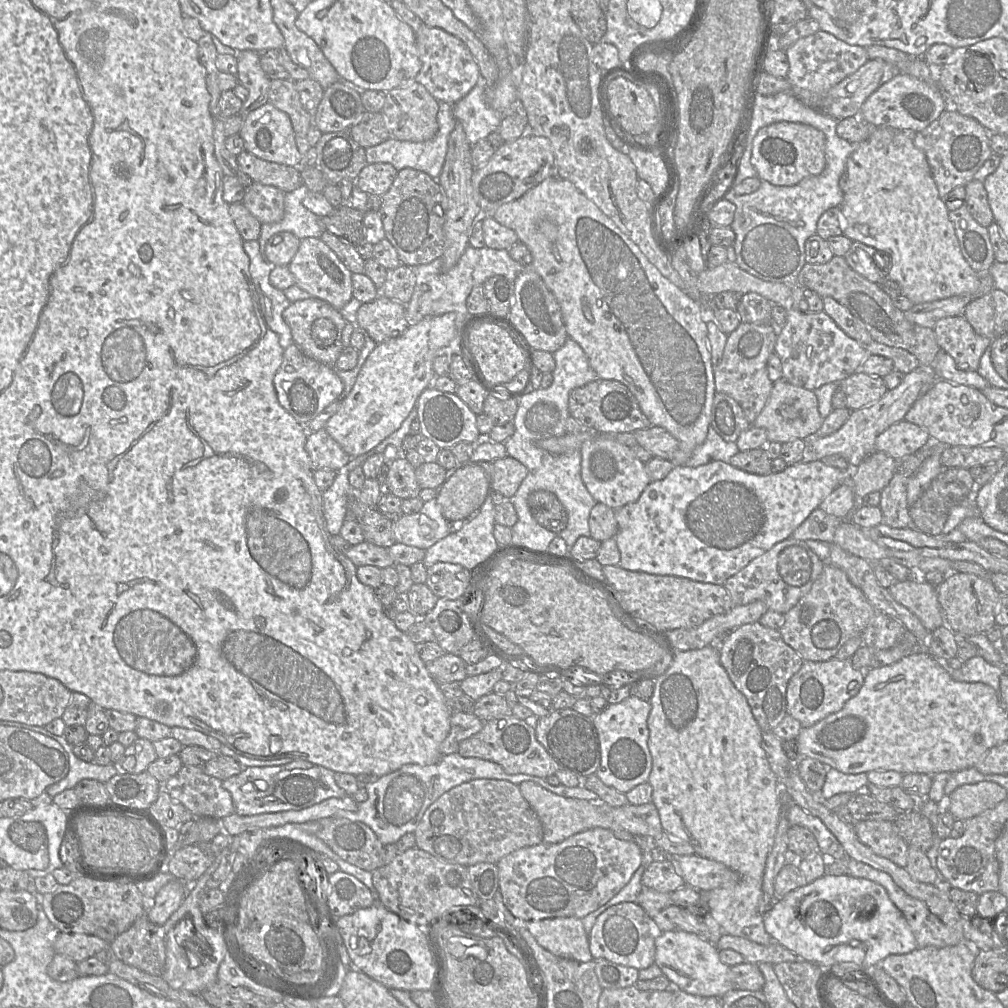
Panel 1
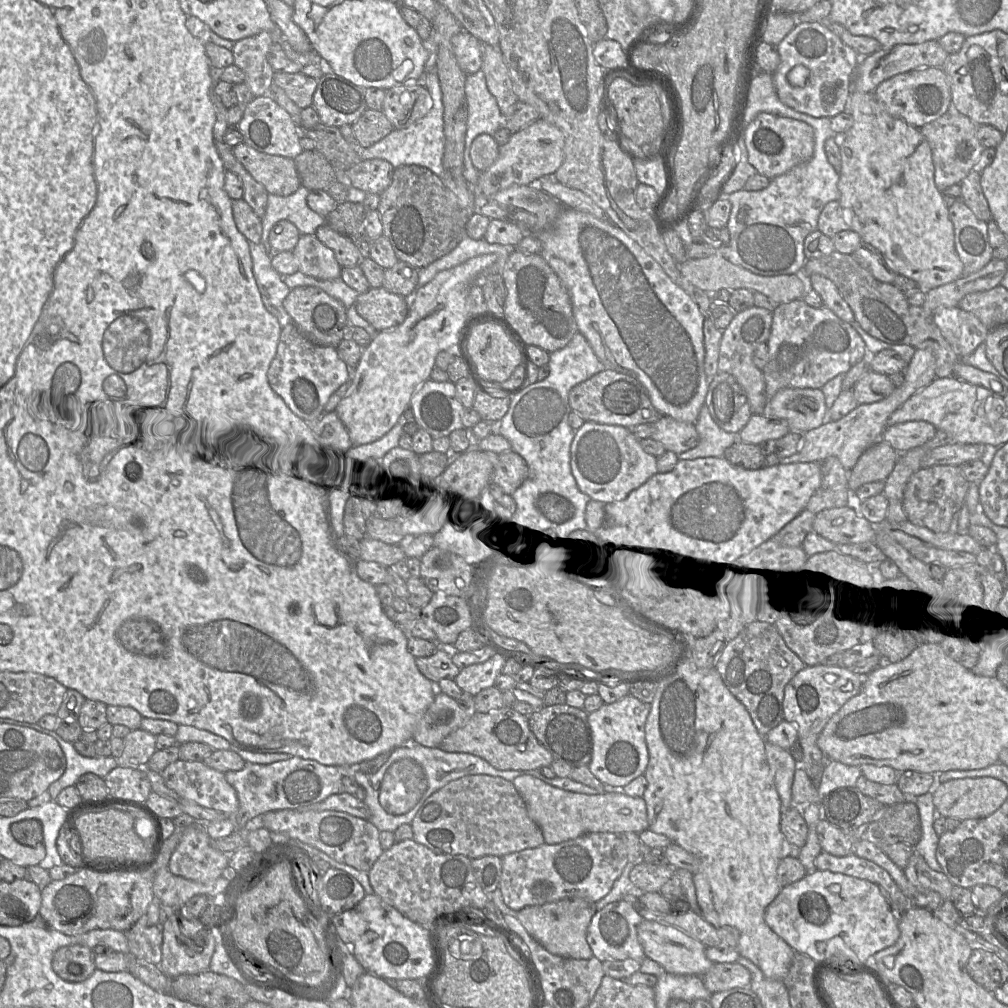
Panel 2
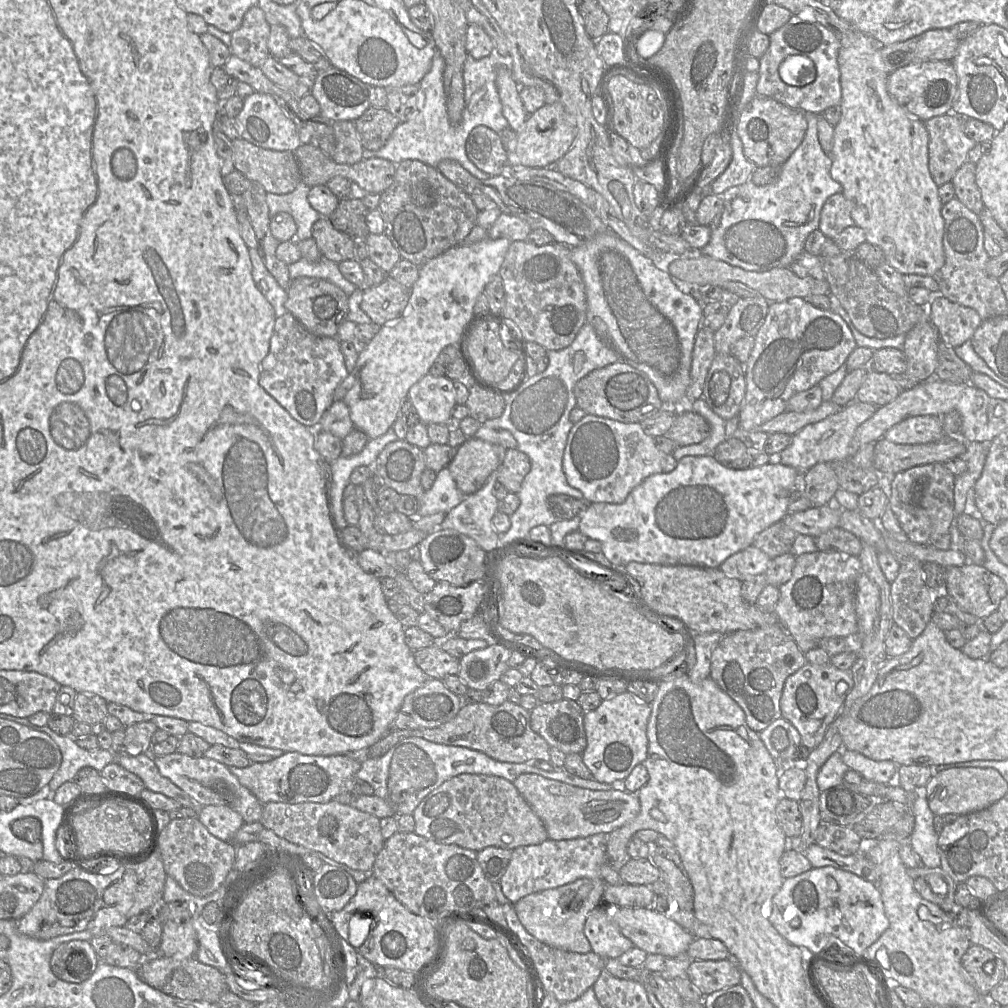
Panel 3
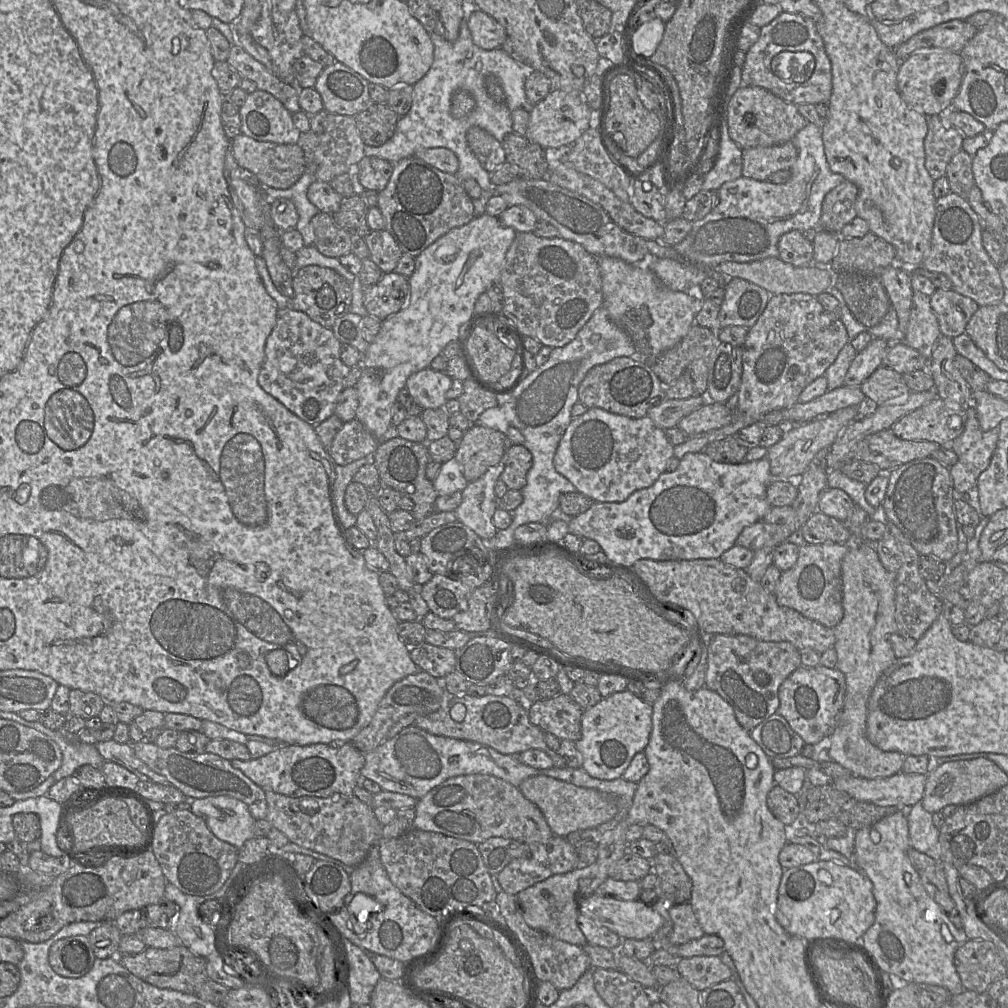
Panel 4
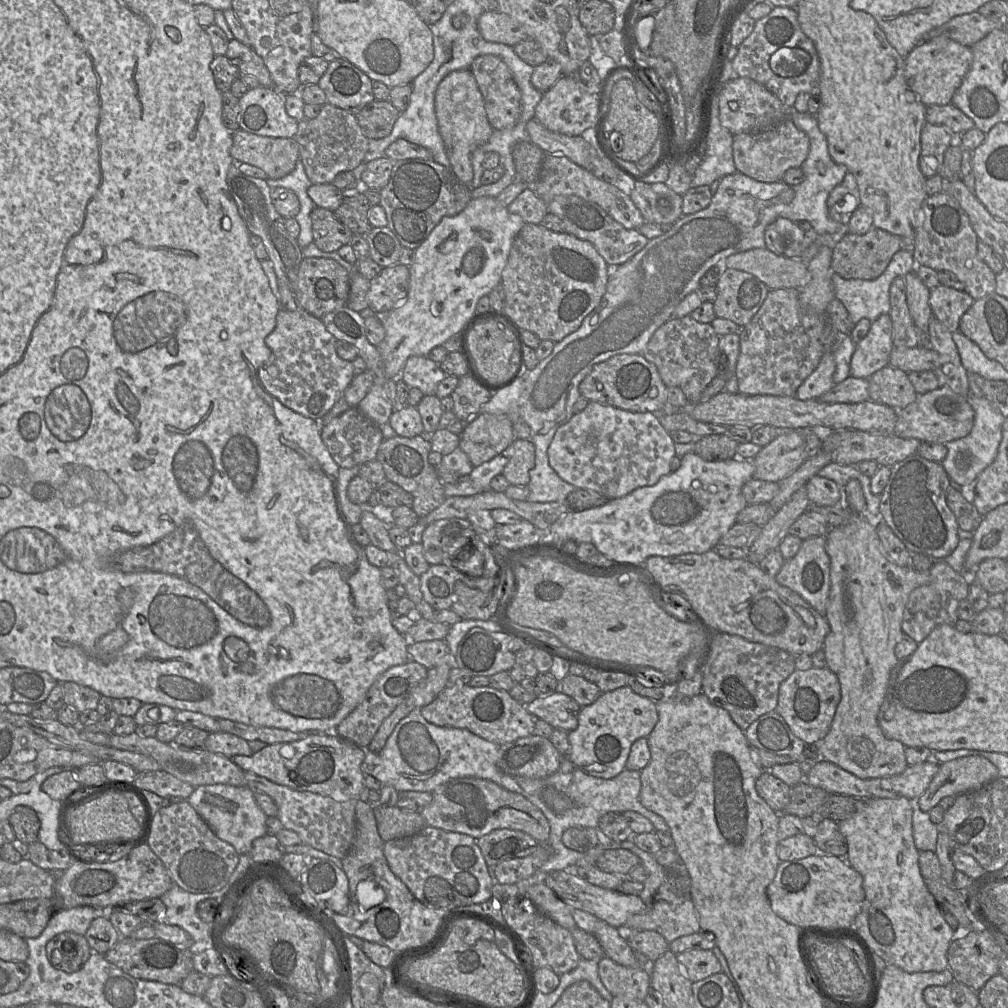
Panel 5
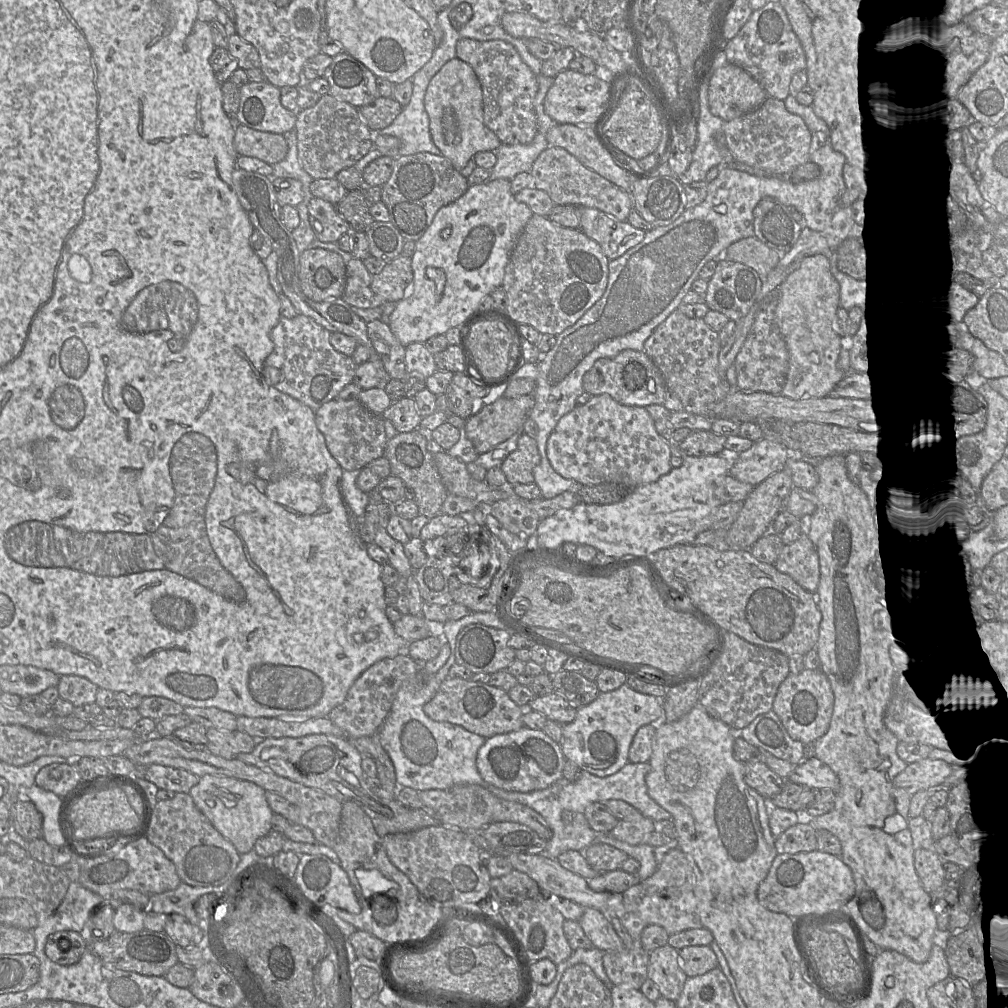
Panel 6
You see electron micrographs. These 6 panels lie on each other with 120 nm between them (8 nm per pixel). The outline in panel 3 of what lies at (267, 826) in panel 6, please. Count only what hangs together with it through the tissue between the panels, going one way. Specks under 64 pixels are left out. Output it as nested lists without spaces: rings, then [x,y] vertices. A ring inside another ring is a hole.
[[[224,805],[200,807],[197,818],[213,836],[231,843],[235,833],[244,824],[238,812]]]

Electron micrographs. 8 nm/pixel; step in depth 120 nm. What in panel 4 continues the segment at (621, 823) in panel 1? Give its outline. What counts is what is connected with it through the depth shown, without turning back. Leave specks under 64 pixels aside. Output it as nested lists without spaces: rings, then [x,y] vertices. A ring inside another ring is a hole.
[[[531,776],[518,789],[543,813],[555,836],[565,837],[572,832],[595,828],[612,820],[618,812],[614,795],[592,788],[579,787],[549,776]]]

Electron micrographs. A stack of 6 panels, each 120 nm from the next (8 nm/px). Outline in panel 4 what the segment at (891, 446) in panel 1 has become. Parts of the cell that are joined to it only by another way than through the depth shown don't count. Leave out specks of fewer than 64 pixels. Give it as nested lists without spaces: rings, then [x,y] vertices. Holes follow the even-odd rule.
[[[936,397],[901,417],[891,429],[897,437],[903,440],[931,441],[941,446],[949,446],[955,438],[962,434],[965,424],[966,410],[964,408],[955,402]]]

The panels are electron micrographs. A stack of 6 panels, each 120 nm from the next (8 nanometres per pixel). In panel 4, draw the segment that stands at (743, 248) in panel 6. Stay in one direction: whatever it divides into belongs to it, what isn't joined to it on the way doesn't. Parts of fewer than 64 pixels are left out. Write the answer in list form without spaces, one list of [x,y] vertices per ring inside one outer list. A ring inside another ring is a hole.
[[[768,257],[762,260],[744,263],[727,261],[721,263],[718,268],[725,274],[742,278],[764,288],[771,295],[807,293],[817,296],[822,292],[827,292],[832,286],[830,264],[816,264],[814,262],[812,265],[806,267],[796,267],[784,262],[780,257]]]

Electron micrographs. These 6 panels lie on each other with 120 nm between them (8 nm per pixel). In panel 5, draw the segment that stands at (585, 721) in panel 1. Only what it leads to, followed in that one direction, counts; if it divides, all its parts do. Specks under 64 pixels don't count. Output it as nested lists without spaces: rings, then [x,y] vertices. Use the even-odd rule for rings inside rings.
[[[557,691],[546,697],[537,697],[528,705],[523,706],[531,715],[544,720],[553,728],[570,732],[578,727],[581,706],[562,692]]]

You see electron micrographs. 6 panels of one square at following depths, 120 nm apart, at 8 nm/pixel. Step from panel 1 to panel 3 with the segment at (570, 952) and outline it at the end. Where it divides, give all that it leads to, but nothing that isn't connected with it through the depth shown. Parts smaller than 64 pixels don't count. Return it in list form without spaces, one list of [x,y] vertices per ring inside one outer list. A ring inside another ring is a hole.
[[[579,878],[556,888],[528,894],[514,903],[514,908],[524,928],[541,942],[558,949],[584,954],[592,951],[584,934],[585,920],[590,911],[602,903],[605,887],[606,883],[602,878]]]

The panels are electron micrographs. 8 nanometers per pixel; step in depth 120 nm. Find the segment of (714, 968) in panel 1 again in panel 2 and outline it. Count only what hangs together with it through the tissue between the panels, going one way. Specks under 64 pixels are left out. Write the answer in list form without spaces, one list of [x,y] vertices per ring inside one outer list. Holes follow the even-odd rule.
[[[643,919],[637,927],[637,936],[645,956],[657,962],[667,973],[702,977],[714,964],[705,955],[705,945],[671,925]]]

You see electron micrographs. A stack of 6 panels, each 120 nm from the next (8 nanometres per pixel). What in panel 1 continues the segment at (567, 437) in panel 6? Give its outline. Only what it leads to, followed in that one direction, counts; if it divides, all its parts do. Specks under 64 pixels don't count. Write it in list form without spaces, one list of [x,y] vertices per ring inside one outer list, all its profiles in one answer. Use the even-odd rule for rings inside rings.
[[[597,435],[586,440],[580,449],[581,477],[591,496],[612,509],[635,502],[651,482],[644,462],[628,447],[615,439],[614,435]]]

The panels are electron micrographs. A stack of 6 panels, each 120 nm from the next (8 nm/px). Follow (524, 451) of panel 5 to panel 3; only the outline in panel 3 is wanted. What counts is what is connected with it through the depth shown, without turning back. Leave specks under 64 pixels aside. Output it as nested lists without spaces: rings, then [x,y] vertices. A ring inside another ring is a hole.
[[[518,448],[507,450],[504,461],[499,467],[498,481],[509,492],[518,493],[525,476],[531,469],[530,458]]]

